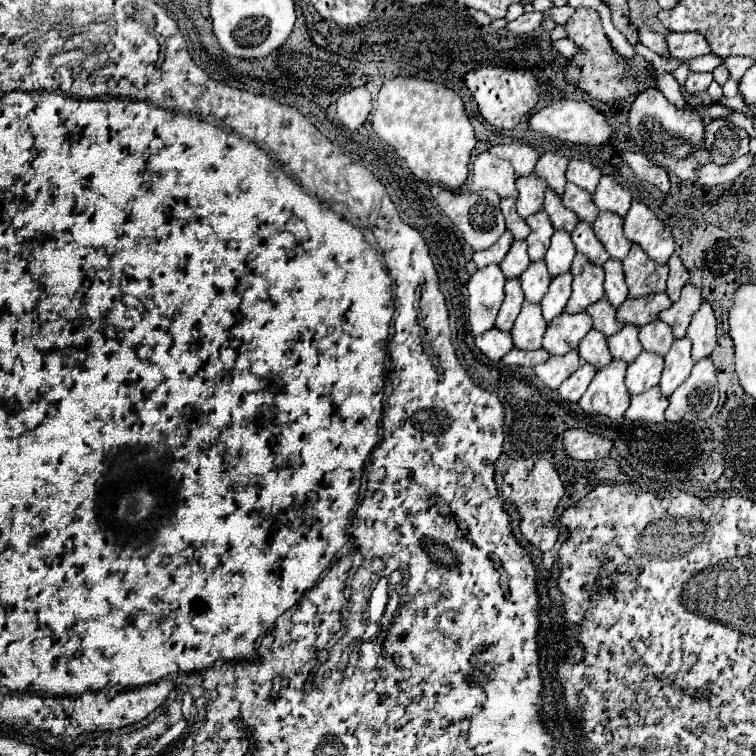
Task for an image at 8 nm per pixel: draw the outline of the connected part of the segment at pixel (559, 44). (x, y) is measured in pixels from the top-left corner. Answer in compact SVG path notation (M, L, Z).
M569 38L553 42L553 48L555 48L555 50L559 50L559 52L561 52L563 56L567 56L567 58L573 58L575 54L579 54L579 52L581 52L581 48L579 48L577 44L573 44L573 40L569 40Z

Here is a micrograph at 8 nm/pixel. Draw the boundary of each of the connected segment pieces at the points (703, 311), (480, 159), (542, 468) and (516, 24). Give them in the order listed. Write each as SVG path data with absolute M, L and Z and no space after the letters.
M703 302L701 308L693 314L687 336L693 342L693 360L701 360L709 356L717 344L717 320L713 316L713 308L709 302Z
M481 152L477 154L471 170L471 180L469 188L479 190L479 188L491 188L495 190L501 198L517 198L517 188L515 188L515 170L511 164L491 152Z
M519 460L507 470L503 478L501 494L507 494L507 500L515 504L517 512L521 514L523 536L543 552L551 550L561 534L559 526L555 524L555 508L563 492L565 492L563 482L559 480L559 474L549 460Z
M525 12L517 20L509 22L507 30L513 34L527 34L527 32L533 32L541 24L541 20L543 20L541 12Z

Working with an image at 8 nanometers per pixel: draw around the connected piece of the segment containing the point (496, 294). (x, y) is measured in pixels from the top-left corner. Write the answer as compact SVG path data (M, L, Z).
M489 264L471 276L467 284L469 322L475 336L495 324L497 310L503 302L503 284L505 276L497 264Z

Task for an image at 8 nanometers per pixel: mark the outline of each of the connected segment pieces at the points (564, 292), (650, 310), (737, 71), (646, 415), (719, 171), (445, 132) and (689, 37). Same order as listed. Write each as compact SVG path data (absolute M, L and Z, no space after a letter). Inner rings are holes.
M571 270L563 272L559 276L555 276L551 280L551 286L547 290L547 294L541 300L541 308L543 308L543 316L547 322L551 322L555 316L559 316L559 312L565 310L565 304L571 296Z
M665 292L661 294L649 294L641 298L627 298L619 308L617 308L617 318L625 324L635 324L643 326L651 320L657 318L657 314L665 308L671 306L671 300Z
M737 56L725 58L725 66L729 68L733 80L741 80L743 74L745 74L753 64L755 64L755 62L753 62L751 58L737 58Z
M659 386L649 388L637 396L631 396L631 406L625 412L629 420L645 420L645 422L661 422L665 420L663 412L669 406L669 398L661 394Z
M753 154L739 156L737 160L733 160L729 164L723 164L723 166L707 164L703 168L699 168L699 180L697 180L697 184L701 184L701 186L719 186L719 184L731 182L737 176L741 176L751 164L753 164Z
M413 76L385 80L379 90L371 122L375 132L397 150L419 180L447 188L461 188L465 184L469 156L475 148L475 136L465 114L463 100L457 92L439 82ZM411 136L415 142L409 140Z
M669 32L665 38L673 58L691 60L711 52L707 40L699 32Z

